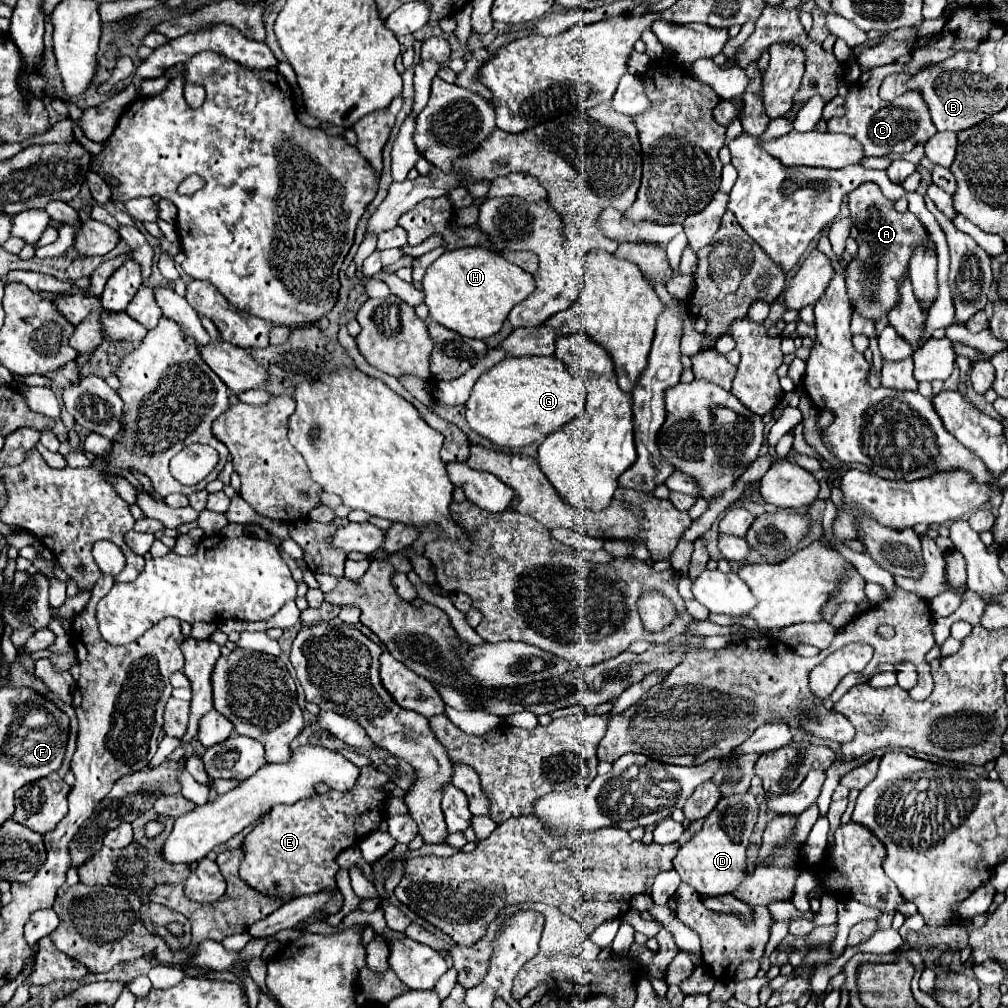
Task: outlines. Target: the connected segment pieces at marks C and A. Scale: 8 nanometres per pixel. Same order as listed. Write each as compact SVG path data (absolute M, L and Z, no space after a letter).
M865 85L855 87L845 97L845 115L837 119L827 121L827 131L831 133L845 133L857 139L865 151L867 157L883 157L889 153L909 153L917 143L925 143L937 129L933 129L933 123L929 121L929 113L925 109L925 101L921 101L921 95L913 91L911 103L885 103L879 99L877 85Z
M869 181L869 183L861 183L861 185L853 191L853 193L849 193L849 211L851 211L853 219L855 219L857 229L859 229L859 239L857 239L857 243L859 243L859 257L857 257L855 261L851 261L851 263L849 263L849 267L847 267L847 277L845 277L847 293L849 293L849 299L851 299L851 305L853 305L853 309L855 309L855 311L859 311L863 317L877 319L877 317L881 317L881 315L887 315L887 313L889 313L889 309L893 307L893 303L897 303L897 285L899 285L901 277L905 277L905 273L907 273L907 265L909 265L909 259L911 259L913 247L915 247L915 245L919 245L919 243L929 243L929 245L933 245L933 243L929 241L929 237L927 237L927 229L921 225L921 221L919 221L913 213L897 213L897 211L893 209L893 201L889 201L889 199L881 193L881 189L879 189L879 185L877 185L877 183L871 183L871 181Z

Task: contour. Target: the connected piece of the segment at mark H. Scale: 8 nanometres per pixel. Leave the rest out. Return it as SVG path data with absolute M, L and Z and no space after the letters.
M485 247L445 251L429 265L421 283L429 317L443 327L457 331L459 335L473 339L487 339L495 335L509 311L535 289L533 277L529 273Z

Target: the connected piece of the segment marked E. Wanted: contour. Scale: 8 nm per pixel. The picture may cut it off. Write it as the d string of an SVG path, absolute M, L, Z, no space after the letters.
M363 767L361 775L357 779L357 785L351 791L327 791L323 795L311 795L307 799L301 799L293 805L277 805L271 809L271 813L265 817L261 825L257 825L243 841L245 861L241 863L241 877L257 891L269 893L269 895L309 895L319 893L321 889L335 889L335 873L339 871L337 855L359 843L361 837L375 831L377 825L385 819L385 795L381 793L381 785L387 783L389 777L385 773L379 773L371 767Z

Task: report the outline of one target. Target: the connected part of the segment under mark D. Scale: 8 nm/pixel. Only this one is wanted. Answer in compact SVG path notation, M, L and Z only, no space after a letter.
M749 791L721 797L719 805L705 817L703 829L695 833L685 845L679 847L673 867L681 875L681 879L703 895L717 897L731 893L745 871L745 859L747 859L745 849L755 829L757 813L759 813L757 797L751 795Z

